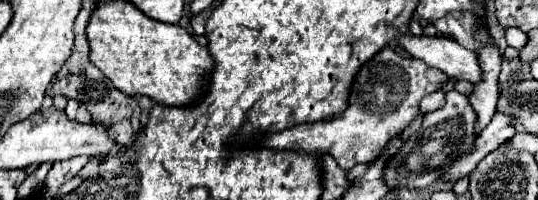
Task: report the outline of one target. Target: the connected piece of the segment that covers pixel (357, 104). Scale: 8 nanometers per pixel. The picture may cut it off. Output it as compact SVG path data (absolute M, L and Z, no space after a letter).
M384 47L358 71L350 91L350 107L344 113L318 123L296 125L288 131L268 135L264 143L276 149L294 147L298 151L330 153L340 167L352 169L358 163L372 161L388 139L394 139L394 135L408 129L412 121L420 117L420 99L434 91L446 89L448 83L450 77L440 69L430 67L422 59L402 57L394 51L394 47Z

